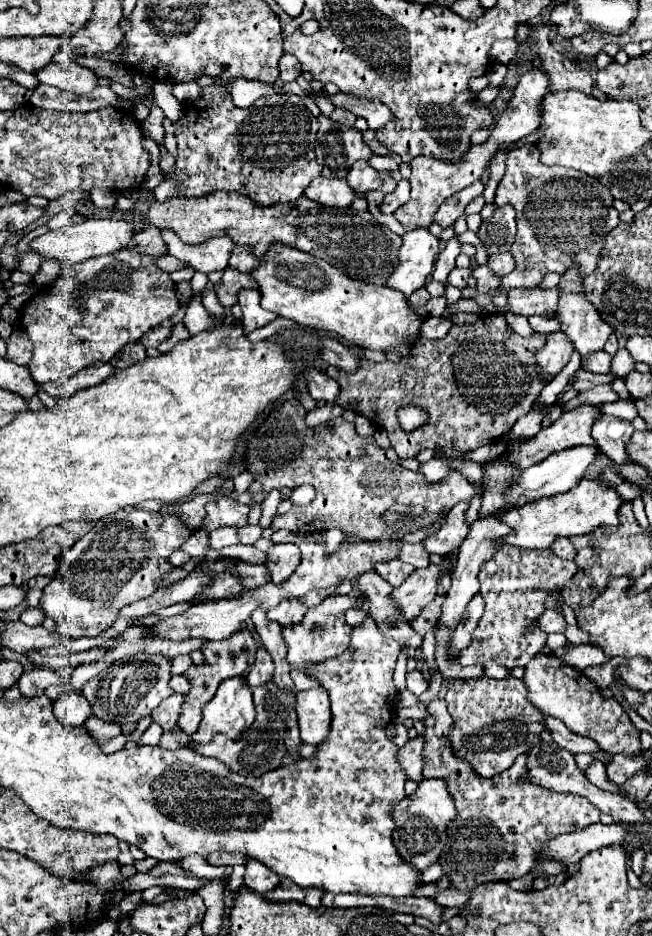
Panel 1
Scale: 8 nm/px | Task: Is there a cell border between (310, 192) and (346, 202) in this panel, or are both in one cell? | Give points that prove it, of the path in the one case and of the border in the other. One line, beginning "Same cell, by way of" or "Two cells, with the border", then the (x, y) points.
Same cell, by way of (326, 192), (336, 202)

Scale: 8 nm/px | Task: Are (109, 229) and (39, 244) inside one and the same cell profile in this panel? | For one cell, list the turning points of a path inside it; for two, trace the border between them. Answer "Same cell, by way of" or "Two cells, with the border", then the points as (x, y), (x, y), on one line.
Same cell, by way of (74, 244)

